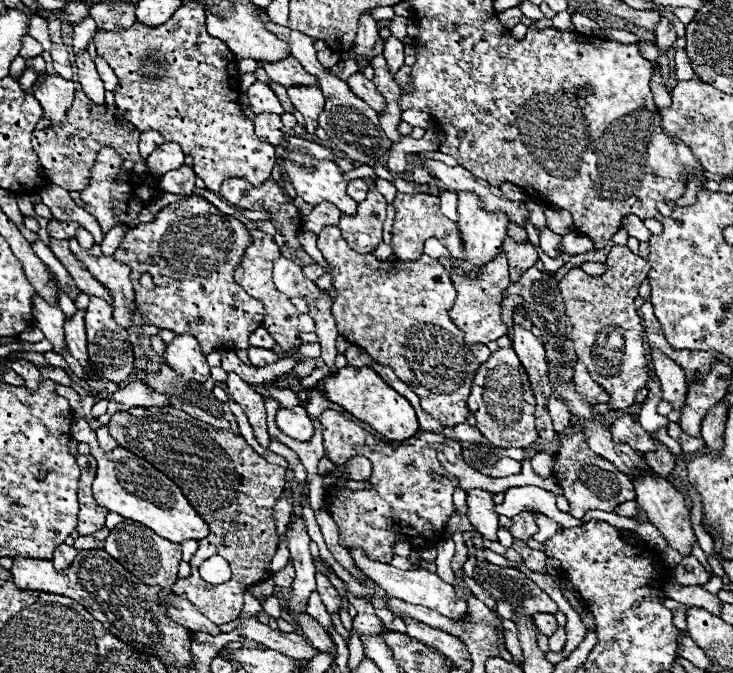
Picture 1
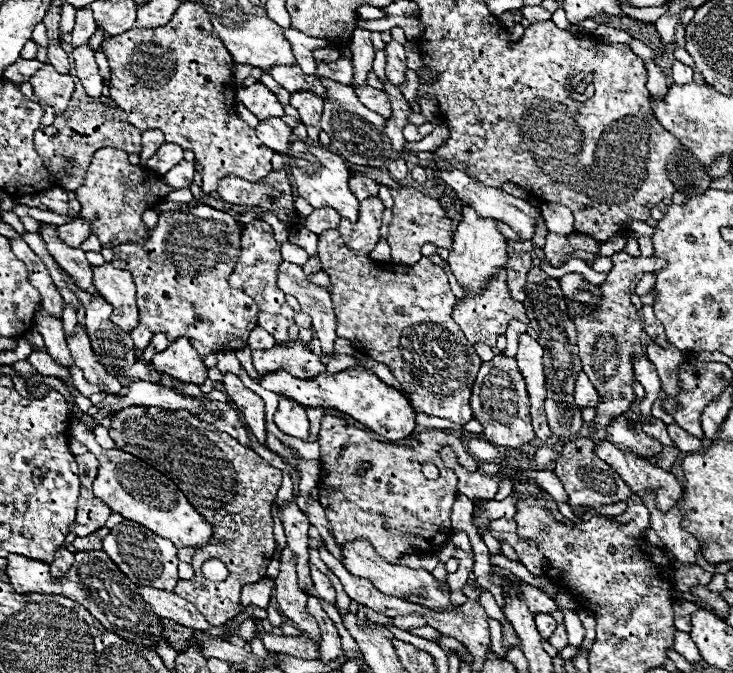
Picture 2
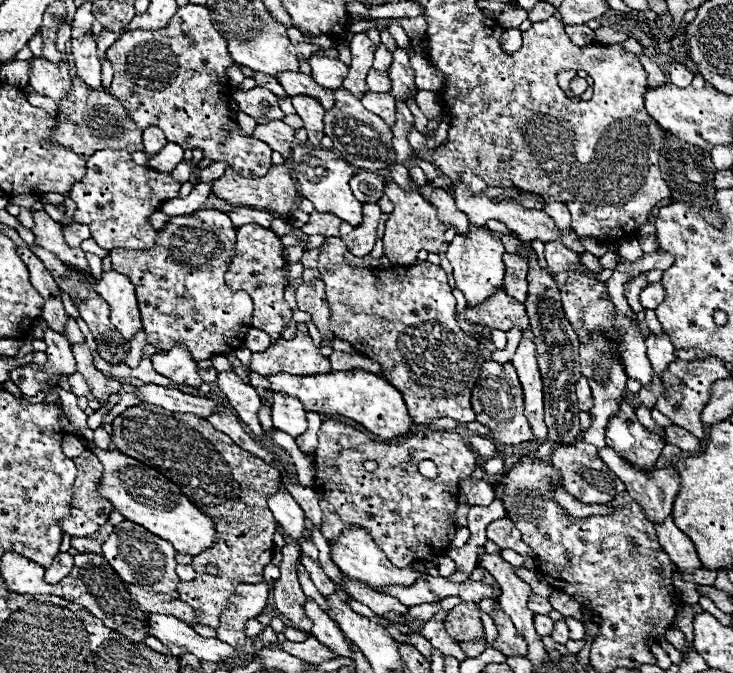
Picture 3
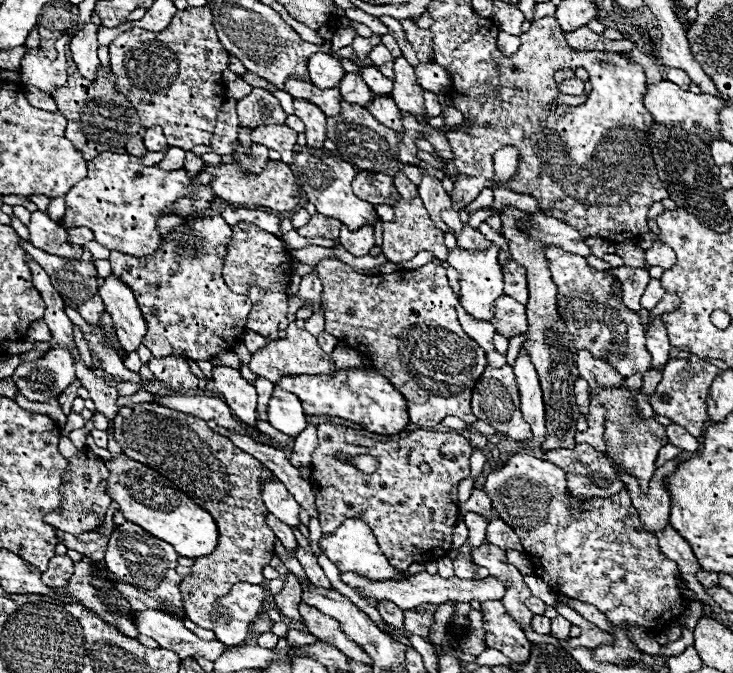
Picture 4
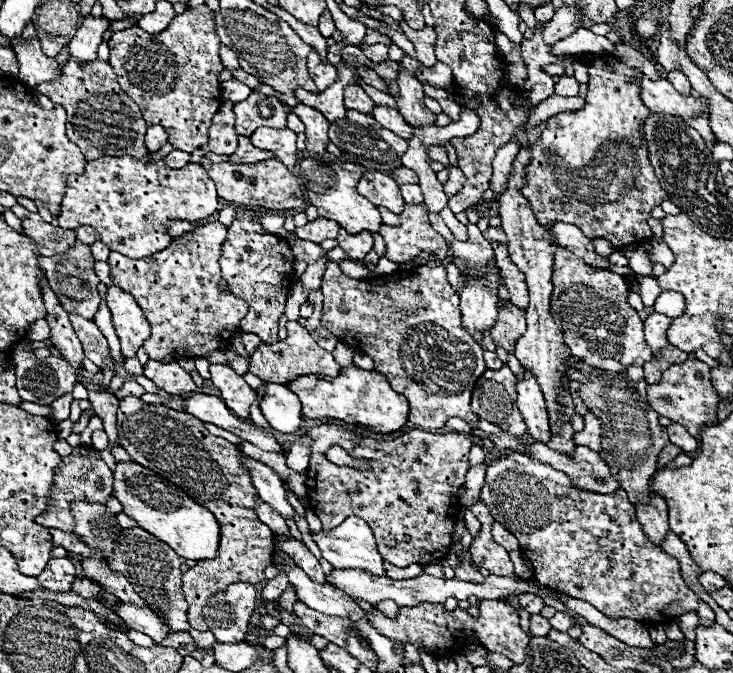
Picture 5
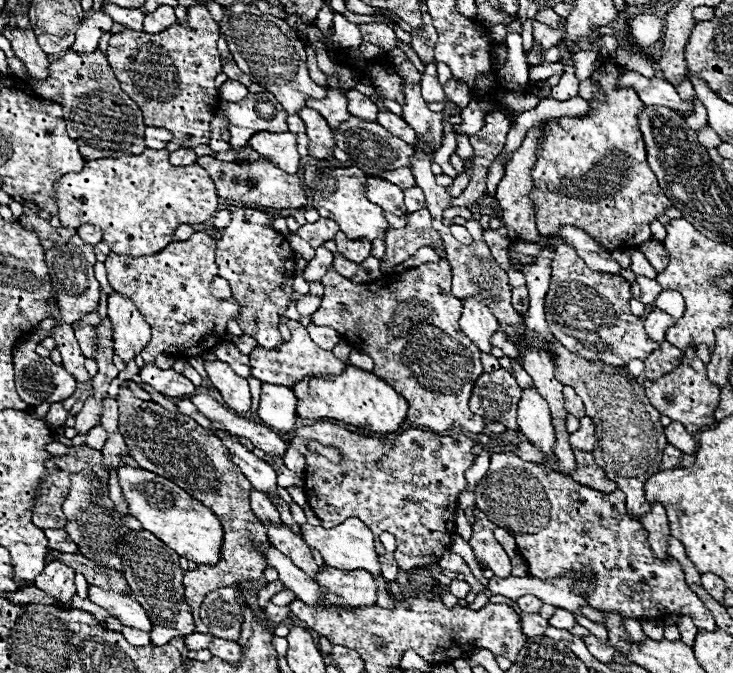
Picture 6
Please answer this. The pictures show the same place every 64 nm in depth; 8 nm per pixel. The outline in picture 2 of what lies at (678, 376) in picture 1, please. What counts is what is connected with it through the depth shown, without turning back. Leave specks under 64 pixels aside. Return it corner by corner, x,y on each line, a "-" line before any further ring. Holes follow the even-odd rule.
654,342
648,344
646,348
648,360
656,366
658,376
662,380
662,390
666,396
676,396
680,394
680,386
678,386
678,370
680,364
684,362
684,352
672,348
670,344
666,346
658,346

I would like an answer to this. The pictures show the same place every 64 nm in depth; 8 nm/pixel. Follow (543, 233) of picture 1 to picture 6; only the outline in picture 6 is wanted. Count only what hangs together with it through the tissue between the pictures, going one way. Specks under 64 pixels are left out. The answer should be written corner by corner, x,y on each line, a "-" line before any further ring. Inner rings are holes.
548,240
542,244
552,244
556,256
552,260
552,284
546,294
546,318
552,324
552,332
560,344
570,352
576,352
580,358
602,362
606,366
618,368
630,360
646,360
656,348
642,326
642,318
634,316
630,310
630,282
622,276
608,276
606,272
592,272
574,248
562,244
560,240
-
566,282
566,284
562,284

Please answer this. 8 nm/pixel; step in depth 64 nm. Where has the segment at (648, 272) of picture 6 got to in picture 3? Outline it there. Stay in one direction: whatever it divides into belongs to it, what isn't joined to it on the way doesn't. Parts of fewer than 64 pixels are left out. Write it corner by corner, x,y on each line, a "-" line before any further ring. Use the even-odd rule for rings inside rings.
630,238
630,240
624,240
620,246
618,246
618,256
622,258
628,258
628,260
638,260
642,256
642,248
636,238

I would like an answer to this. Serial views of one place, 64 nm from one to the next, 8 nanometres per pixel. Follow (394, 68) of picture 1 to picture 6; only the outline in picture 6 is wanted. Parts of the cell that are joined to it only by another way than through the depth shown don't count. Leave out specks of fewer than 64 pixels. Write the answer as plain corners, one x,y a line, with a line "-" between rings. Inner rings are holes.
404,82
404,104
402,104
402,118
418,132
428,136
434,146
432,150
440,148
440,138
442,138
442,114
436,114
428,110
422,94
420,94
420,84
410,84

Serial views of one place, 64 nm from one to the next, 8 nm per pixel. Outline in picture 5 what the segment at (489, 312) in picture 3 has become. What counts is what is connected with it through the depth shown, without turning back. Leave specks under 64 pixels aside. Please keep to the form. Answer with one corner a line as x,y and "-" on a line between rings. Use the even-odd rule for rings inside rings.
506,300
498,308
498,319
491,331
491,337
496,346
514,346
514,342
526,332
526,320
524,320
524,310
516,308

